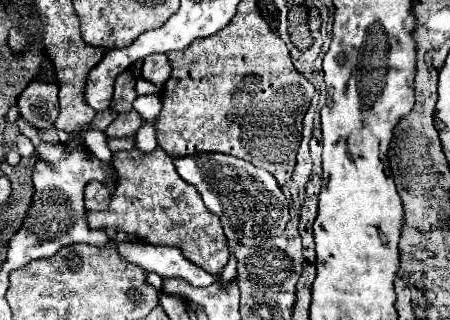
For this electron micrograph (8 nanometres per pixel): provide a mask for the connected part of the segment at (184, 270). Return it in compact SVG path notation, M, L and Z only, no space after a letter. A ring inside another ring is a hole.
M119 242L117 252L129 264L139 264L147 272L155 272L163 278L179 276L187 280L191 286L209 286L215 282L213 274L191 264L191 260L181 256L181 250L173 246L155 246L147 242Z

